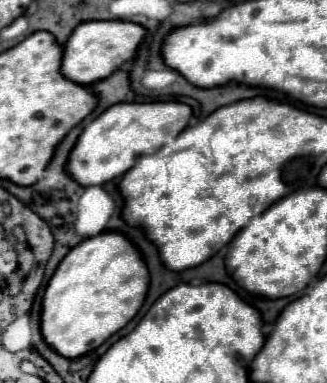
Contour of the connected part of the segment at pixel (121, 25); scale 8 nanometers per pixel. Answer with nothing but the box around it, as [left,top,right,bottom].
[59,22,145,86]

